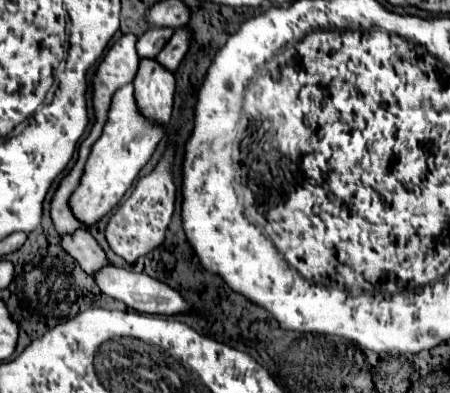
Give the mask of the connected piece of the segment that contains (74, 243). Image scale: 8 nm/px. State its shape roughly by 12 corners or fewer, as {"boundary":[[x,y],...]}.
{"boundary":[[88,230],[62,236],[62,246],[94,276],[110,264]]}

